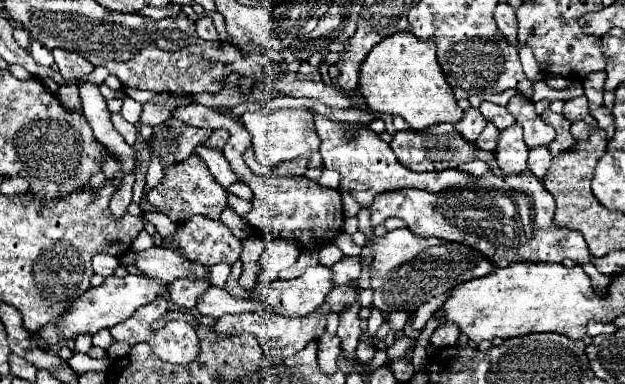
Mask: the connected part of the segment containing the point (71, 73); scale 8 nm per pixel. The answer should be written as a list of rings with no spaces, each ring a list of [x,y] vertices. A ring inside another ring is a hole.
[[[53,49],[51,53],[55,57],[55,63],[59,65],[59,73],[67,81],[73,81],[79,75],[85,75],[85,73],[93,71],[93,65],[77,53],[71,53],[71,51],[65,51],[65,49]]]

